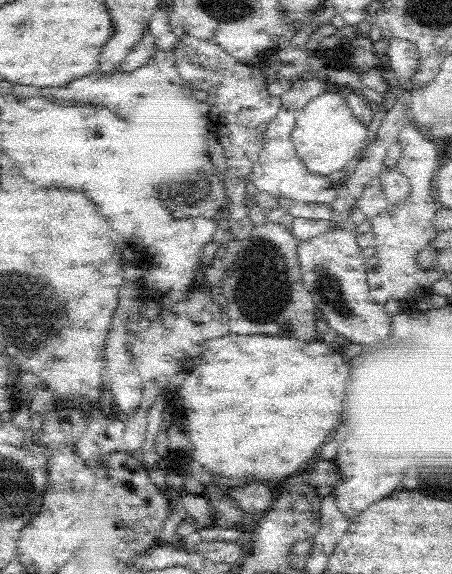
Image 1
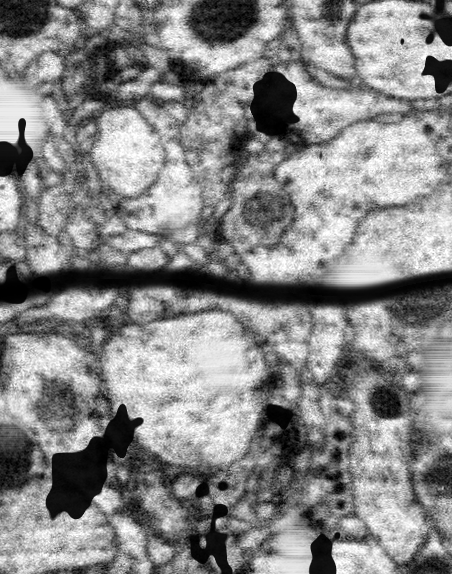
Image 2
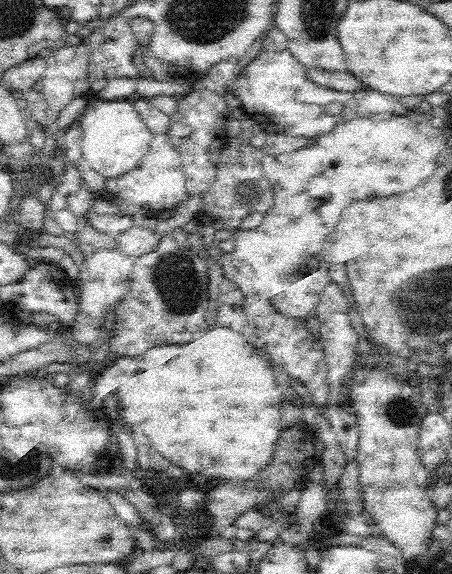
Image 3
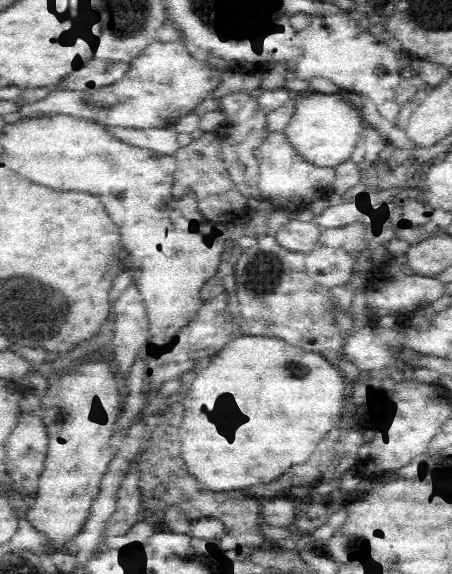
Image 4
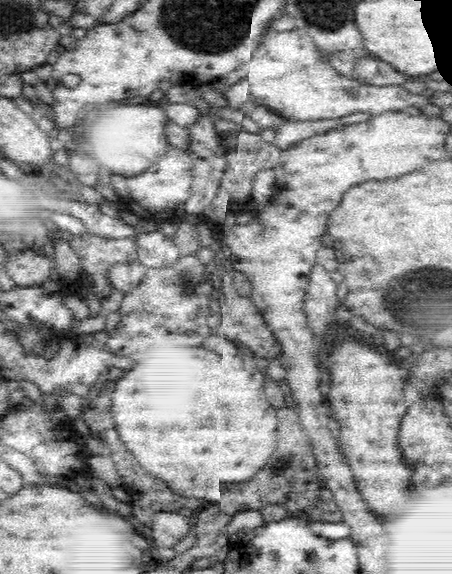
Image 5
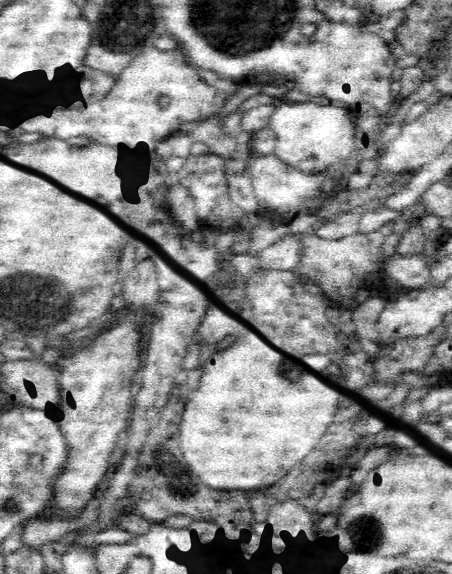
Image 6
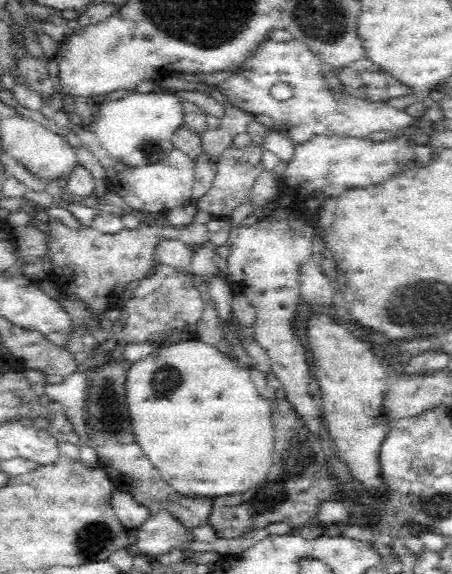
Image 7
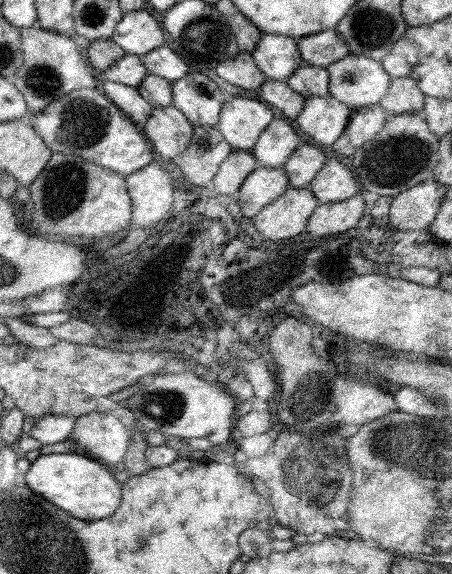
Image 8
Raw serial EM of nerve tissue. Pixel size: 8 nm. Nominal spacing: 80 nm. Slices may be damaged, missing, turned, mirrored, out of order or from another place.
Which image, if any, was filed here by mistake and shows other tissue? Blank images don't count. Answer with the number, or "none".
8

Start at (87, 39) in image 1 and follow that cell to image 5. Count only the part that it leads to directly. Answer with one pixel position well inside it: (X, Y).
(411, 26)

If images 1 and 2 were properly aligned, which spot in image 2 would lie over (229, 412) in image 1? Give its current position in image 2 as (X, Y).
(220, 393)

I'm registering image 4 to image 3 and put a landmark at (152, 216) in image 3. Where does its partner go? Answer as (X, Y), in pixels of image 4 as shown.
(287, 208)

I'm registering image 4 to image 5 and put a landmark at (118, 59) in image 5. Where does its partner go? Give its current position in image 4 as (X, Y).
(332, 49)

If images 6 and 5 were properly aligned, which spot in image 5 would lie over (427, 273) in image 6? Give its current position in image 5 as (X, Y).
(16, 273)

